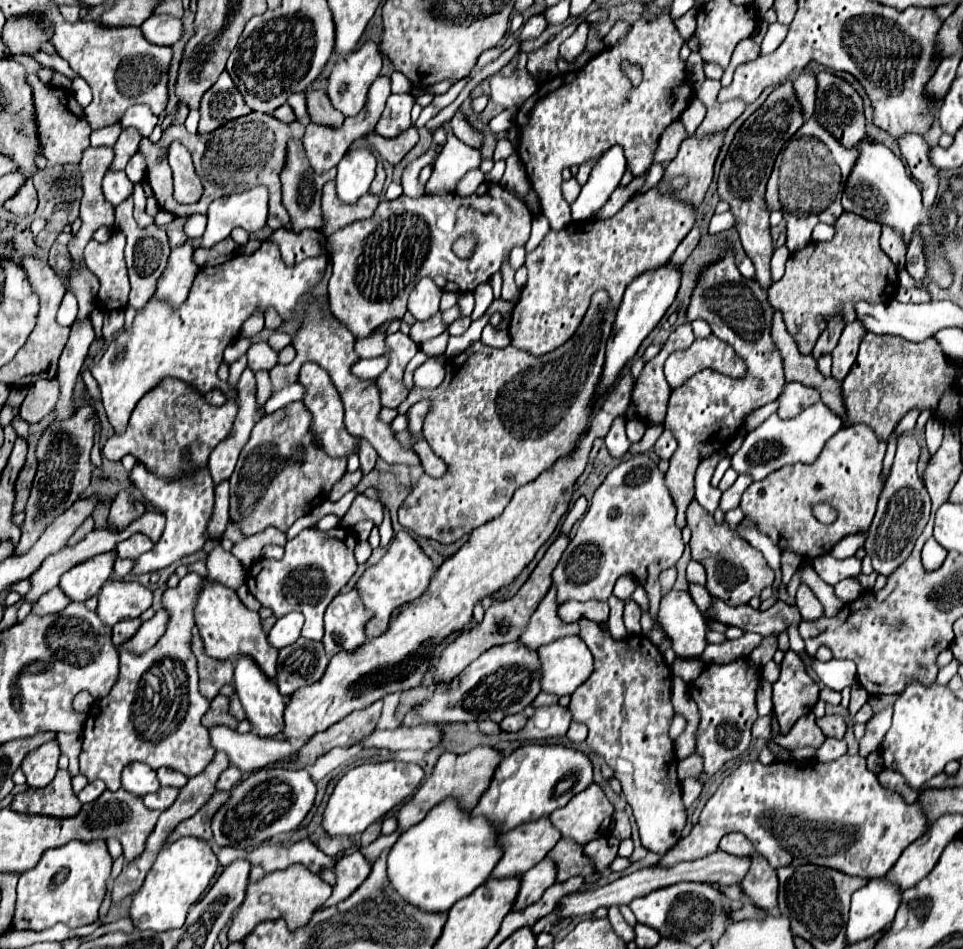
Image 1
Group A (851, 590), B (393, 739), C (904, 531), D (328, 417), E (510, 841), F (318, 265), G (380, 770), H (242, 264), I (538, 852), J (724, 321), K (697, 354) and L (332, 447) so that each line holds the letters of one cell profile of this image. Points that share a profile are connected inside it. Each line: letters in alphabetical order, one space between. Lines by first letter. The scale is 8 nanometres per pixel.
A
B
C
D L
E I
F H
G
J
K

